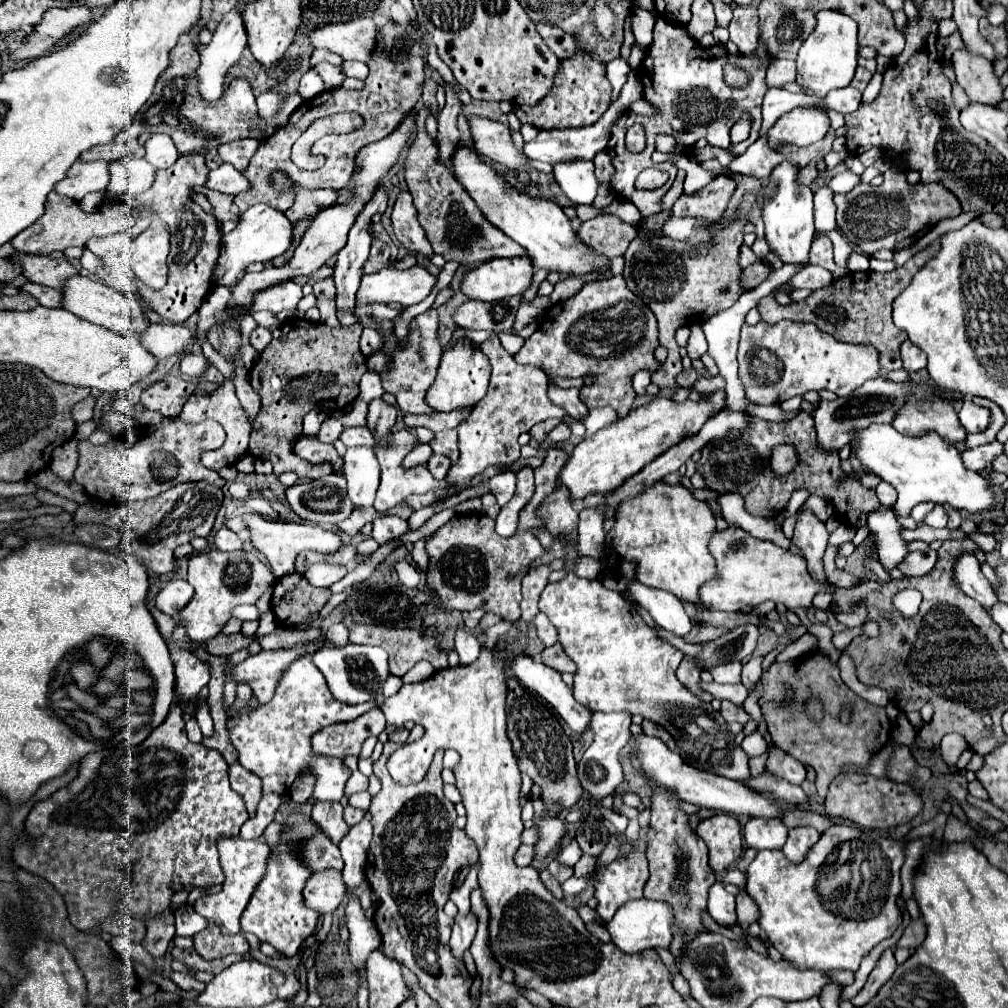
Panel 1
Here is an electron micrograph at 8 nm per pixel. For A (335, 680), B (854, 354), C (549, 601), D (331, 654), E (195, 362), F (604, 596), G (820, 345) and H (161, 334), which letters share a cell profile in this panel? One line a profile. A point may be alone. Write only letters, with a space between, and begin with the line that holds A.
A D
B G
C F
E
H

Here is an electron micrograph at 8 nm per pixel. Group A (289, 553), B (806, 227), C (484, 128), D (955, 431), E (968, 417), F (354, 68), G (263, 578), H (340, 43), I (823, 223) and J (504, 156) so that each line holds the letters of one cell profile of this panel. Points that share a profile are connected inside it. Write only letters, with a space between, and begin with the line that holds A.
A
B
C J
D
E
F
G
H
I

